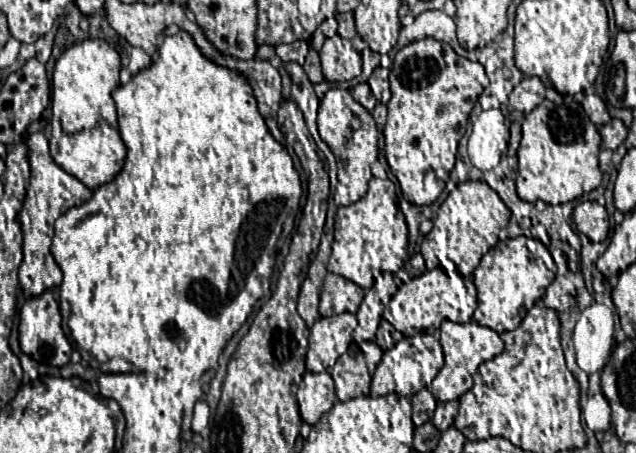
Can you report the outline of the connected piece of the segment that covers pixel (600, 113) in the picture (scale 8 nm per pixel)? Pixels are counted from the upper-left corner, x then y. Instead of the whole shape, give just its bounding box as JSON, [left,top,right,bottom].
[583,94,611,125]

